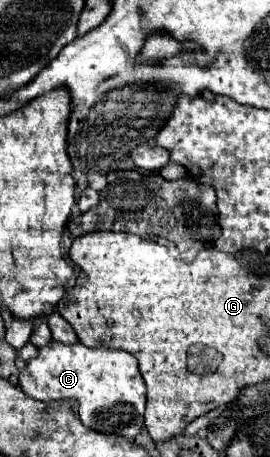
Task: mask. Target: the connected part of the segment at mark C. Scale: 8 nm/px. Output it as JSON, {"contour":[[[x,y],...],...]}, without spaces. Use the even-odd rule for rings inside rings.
{"contour":[[[52,340],[28,362],[18,382],[28,396],[42,402],[76,400],[82,424],[90,424],[92,430],[102,428],[104,434],[124,432],[126,440],[134,440],[144,428],[146,386],[138,362],[124,350],[88,348],[84,344],[64,346]],[[98,388],[104,388],[104,392]]]}

